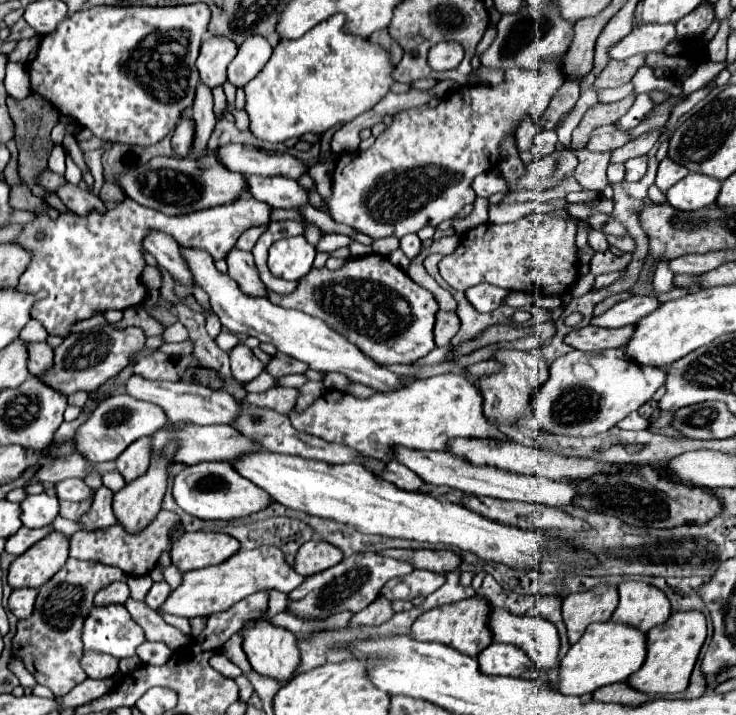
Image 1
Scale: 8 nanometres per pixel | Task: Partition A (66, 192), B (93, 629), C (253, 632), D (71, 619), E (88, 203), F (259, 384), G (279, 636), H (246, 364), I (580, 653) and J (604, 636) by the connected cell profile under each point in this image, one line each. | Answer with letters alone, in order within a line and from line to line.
A E
B
C G
D
F
H
I J

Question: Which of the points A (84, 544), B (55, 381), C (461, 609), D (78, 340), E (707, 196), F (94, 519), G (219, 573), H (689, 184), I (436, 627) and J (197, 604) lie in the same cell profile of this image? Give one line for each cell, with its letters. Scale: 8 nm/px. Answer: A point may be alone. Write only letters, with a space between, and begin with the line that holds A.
A
B D
C I
E H
F
G J

